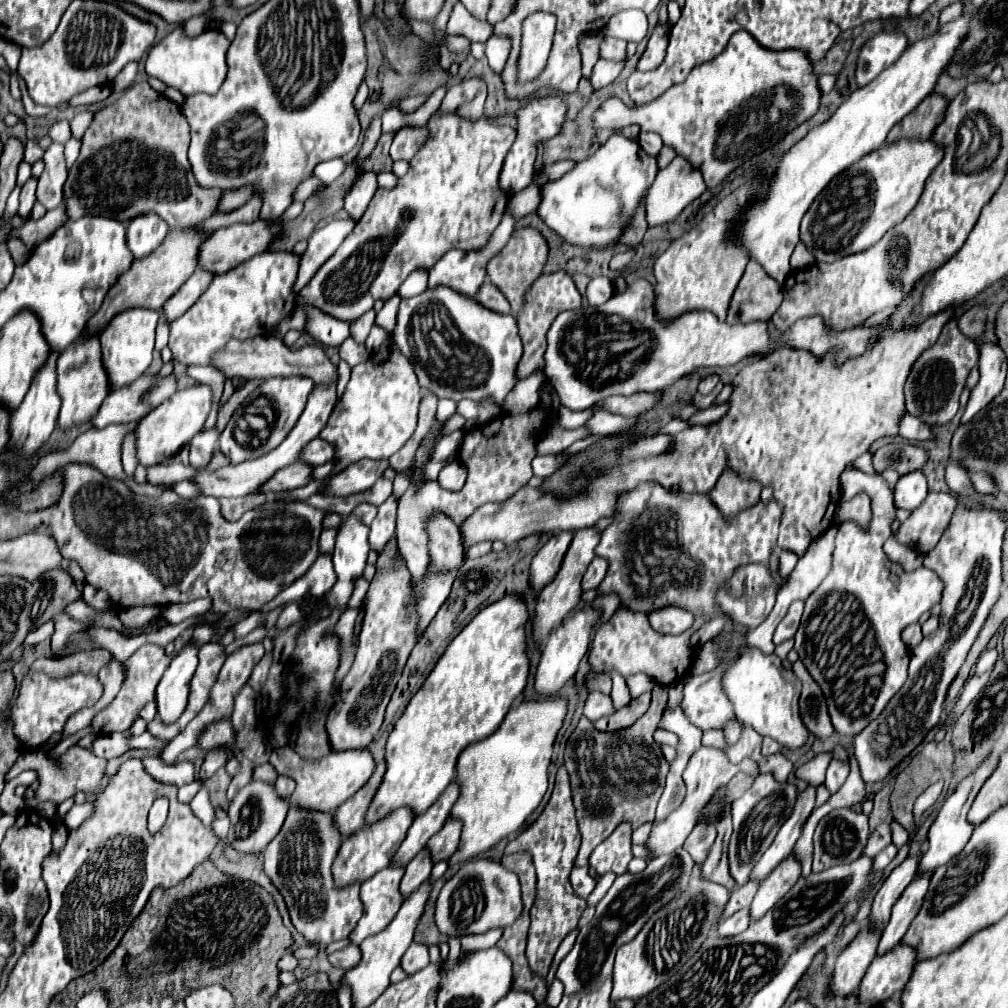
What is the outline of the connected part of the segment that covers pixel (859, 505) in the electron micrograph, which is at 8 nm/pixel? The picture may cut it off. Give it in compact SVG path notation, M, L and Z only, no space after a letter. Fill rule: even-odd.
M858 493L850 501L840 503L838 513L840 513L840 519L844 519L844 521L852 519L852 521L856 521L860 525L866 525L870 521L870 515L872 515L870 497L864 495L864 493Z

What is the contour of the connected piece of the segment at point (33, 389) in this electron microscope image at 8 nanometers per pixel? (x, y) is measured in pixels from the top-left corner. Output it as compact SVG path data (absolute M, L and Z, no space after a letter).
M50 349L50 357L46 359L46 367L42 367L30 385L30 391L26 393L24 401L18 405L18 409L12 413L10 419L10 449L20 453L22 457L30 457L34 455L44 441L50 437L50 433L56 427L56 419L58 419L58 411L60 411L60 395L56 391L56 359L58 359L60 351Z

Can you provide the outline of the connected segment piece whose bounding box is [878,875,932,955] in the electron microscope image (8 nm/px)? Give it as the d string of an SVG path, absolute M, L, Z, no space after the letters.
M918 875L906 887L902 897L896 901L896 905L892 907L892 917L882 931L882 939L880 939L880 945L878 945L878 955L884 955L886 951L890 951L904 937L912 919L918 915L918 911L922 907L922 899L928 891L930 877L932 875Z

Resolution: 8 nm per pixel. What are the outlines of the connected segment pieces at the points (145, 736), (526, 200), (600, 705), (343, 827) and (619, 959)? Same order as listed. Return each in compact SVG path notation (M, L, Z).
M148 731L138 735L138 737L128 739L128 749L160 749L164 745L166 745L166 741L160 741L156 737L152 737Z
M534 183L528 185L524 191L510 197L510 209L514 211L516 219L526 217L528 213L536 211L538 205L540 205L540 189Z
M592 691L586 705L584 705L584 717L588 717L590 721L598 721L602 717L608 717L612 715L614 705L612 705L612 699L610 695L604 695L600 691Z
M372 745L372 753L374 753L374 759L376 759L374 775L370 777L370 781L356 795L352 795L346 803L342 803L334 813L336 825L338 825L340 833L342 833L342 837L352 835L354 831L358 831L366 823L366 811L368 811L370 801L372 801L372 797L376 795L376 791L378 791L378 787L382 783L386 763L384 763L382 753L374 751L374 745Z
M648 923L636 939L628 941L620 951L616 953L614 963L614 989L612 989L612 1001L618 999L634 999L648 995L658 985L666 981L666 977L658 975L654 971L654 965L648 963L646 957L646 939L652 931L652 923Z

